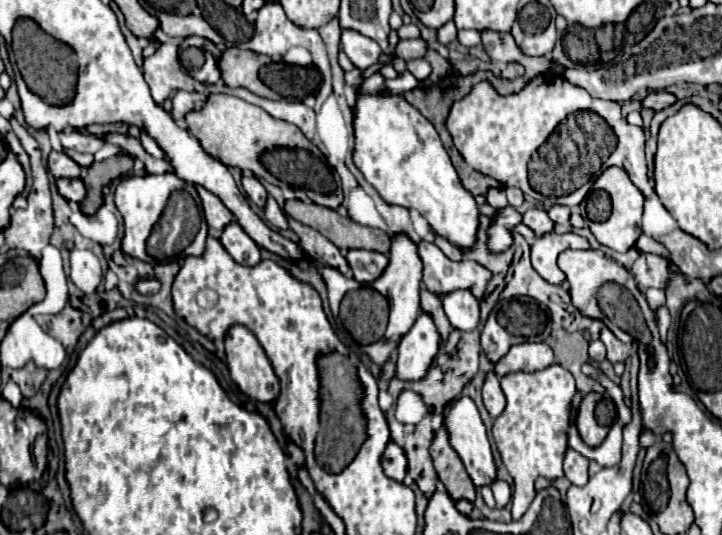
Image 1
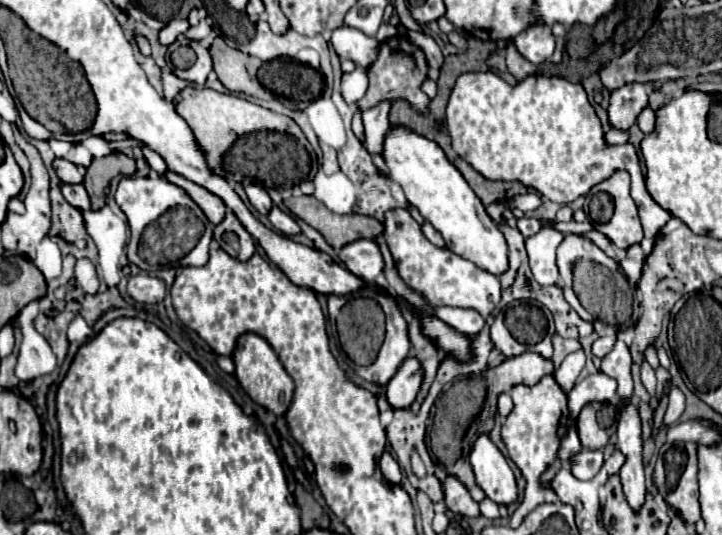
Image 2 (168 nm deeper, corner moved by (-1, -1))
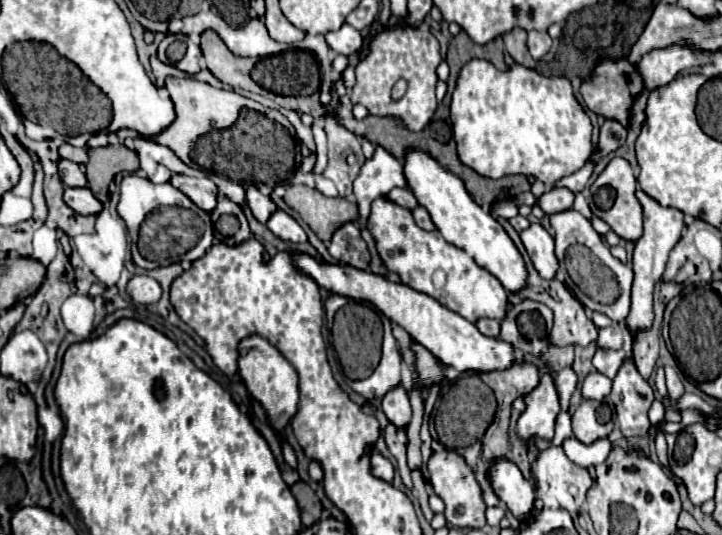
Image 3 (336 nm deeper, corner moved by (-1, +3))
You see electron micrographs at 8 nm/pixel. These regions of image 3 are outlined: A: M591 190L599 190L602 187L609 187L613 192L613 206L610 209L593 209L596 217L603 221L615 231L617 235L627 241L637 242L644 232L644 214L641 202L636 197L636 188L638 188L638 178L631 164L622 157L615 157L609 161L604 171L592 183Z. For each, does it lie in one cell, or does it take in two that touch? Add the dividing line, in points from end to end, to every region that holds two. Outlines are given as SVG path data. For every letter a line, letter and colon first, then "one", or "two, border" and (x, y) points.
A: one

